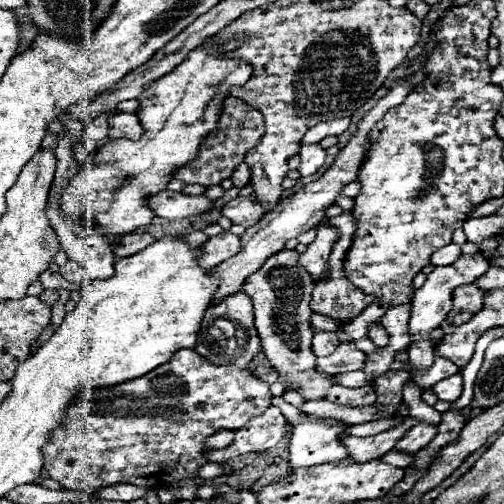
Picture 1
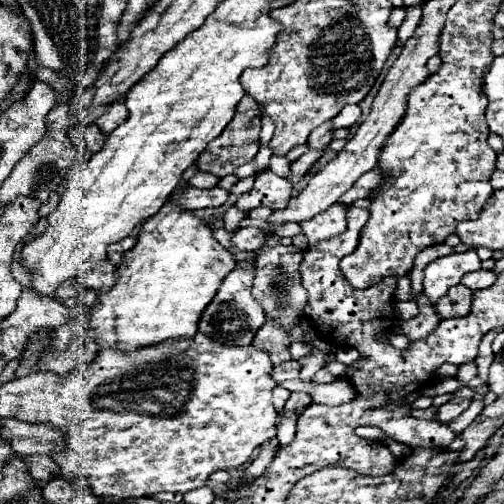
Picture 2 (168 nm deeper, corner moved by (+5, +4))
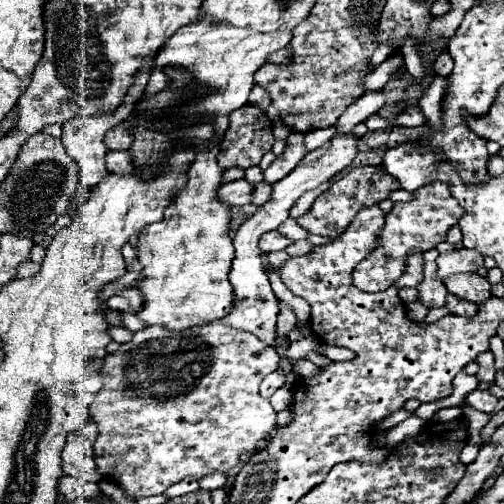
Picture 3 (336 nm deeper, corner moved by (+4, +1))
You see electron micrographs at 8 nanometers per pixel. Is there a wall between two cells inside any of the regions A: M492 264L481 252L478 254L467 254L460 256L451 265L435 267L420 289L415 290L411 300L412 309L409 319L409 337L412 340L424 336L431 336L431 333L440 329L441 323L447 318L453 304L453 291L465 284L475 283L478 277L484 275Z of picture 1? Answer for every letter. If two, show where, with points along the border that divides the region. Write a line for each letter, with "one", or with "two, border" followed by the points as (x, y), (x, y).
A: one

